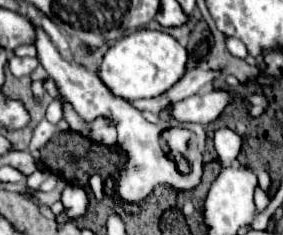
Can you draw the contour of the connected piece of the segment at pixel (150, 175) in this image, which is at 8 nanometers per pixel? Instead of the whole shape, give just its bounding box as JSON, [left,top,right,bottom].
[32,23,206,203]

